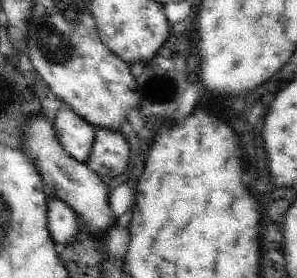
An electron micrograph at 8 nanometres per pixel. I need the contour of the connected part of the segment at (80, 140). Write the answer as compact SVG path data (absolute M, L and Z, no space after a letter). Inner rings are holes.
M67 107L60 108L53 124L64 150L78 162L85 163L95 141L95 126Z

